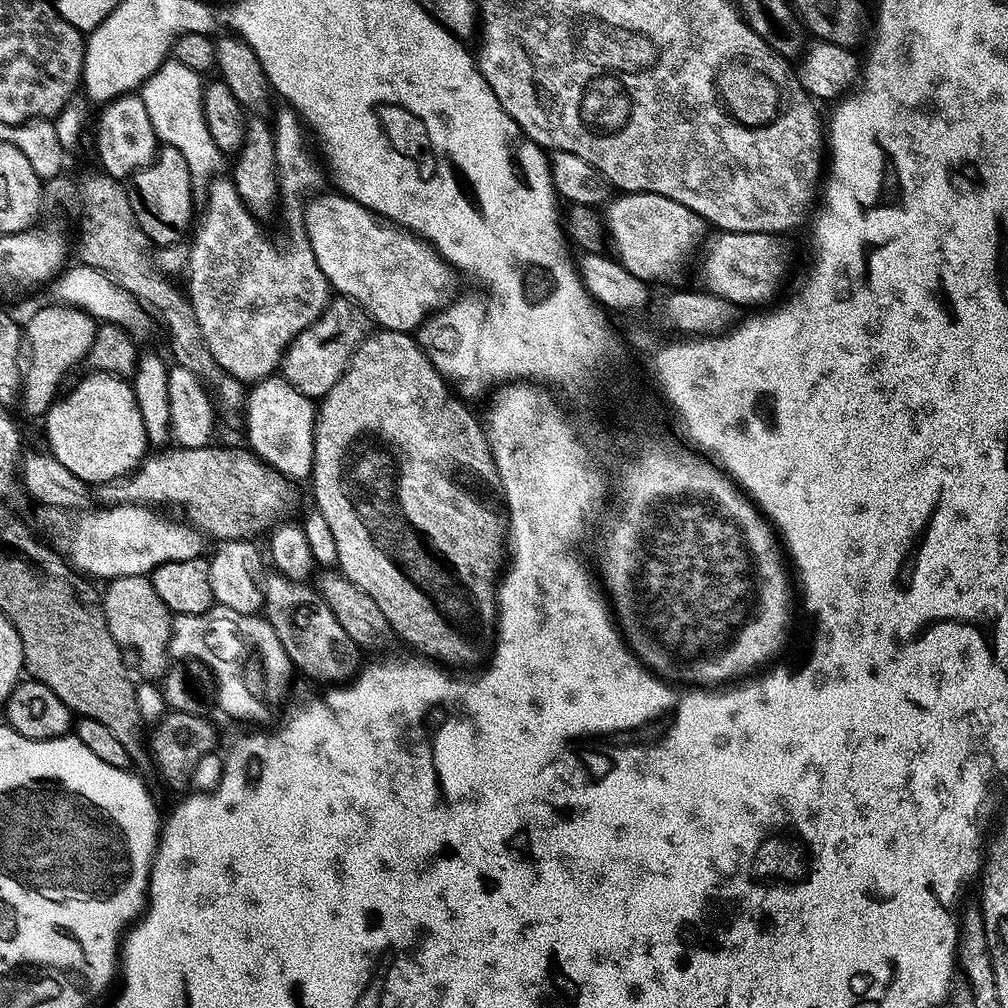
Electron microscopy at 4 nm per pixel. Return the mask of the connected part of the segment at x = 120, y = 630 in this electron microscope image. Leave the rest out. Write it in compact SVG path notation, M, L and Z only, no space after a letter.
M148 576L114 577L107 581L108 589L103 589L102 603L106 626L121 649L136 655L136 664L140 667L141 677L149 681L159 681L170 667L168 643L172 633L173 613L166 602L158 596Z

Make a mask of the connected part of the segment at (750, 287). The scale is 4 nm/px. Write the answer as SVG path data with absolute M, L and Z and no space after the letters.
M713 231L703 237L704 249L700 252L700 280L705 289L722 299L739 306L745 304L764 304L777 299L776 291L784 280L784 271L788 268L788 256L784 253L784 244L779 235L770 232L721 232Z

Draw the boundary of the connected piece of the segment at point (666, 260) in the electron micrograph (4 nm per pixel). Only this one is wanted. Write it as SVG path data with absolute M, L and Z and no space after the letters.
M649 192L616 194L608 209L603 209L602 219L610 248L616 251L612 251L615 259L645 282L664 280L671 268L682 267L692 252L692 236L700 238L706 232L706 221L694 214L694 210L682 206L682 202L662 198L662 194Z

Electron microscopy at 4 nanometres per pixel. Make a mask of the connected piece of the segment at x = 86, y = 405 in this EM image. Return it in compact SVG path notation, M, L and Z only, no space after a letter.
M93 371L88 385L84 388L84 400L76 392L68 392L59 397L43 417L44 432L48 435L47 451L70 470L70 474L80 476L89 472L92 476L102 476L105 481L126 477L135 471L144 460L150 445L148 435L142 422L142 414L138 410L138 402L134 398L134 390L127 379L115 374Z

